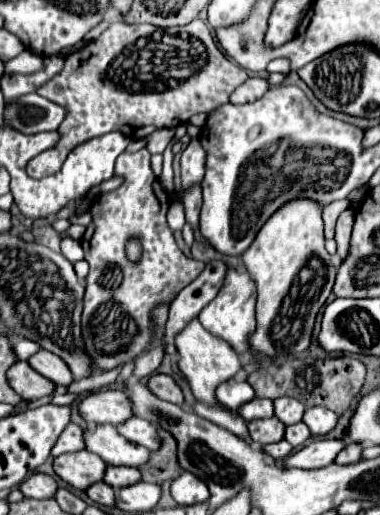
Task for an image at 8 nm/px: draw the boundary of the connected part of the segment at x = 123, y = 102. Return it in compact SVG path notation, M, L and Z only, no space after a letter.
M194 19L190 25L170 29L160 29L154 25L128 25L124 21L112 23L106 31L102 31L98 39L70 53L66 57L62 71L36 91L52 103L66 107L66 119L58 127L60 141L54 147L36 155L26 165L26 173L30 177L54 175L60 171L62 163L74 147L110 131L120 131L130 139L144 139L146 135L162 127L176 129L178 125L186 123L192 115L210 113L214 107L228 103L230 93L236 87L240 87L246 79L248 73L232 61L228 61L224 53L216 47L212 33L202 19Z

